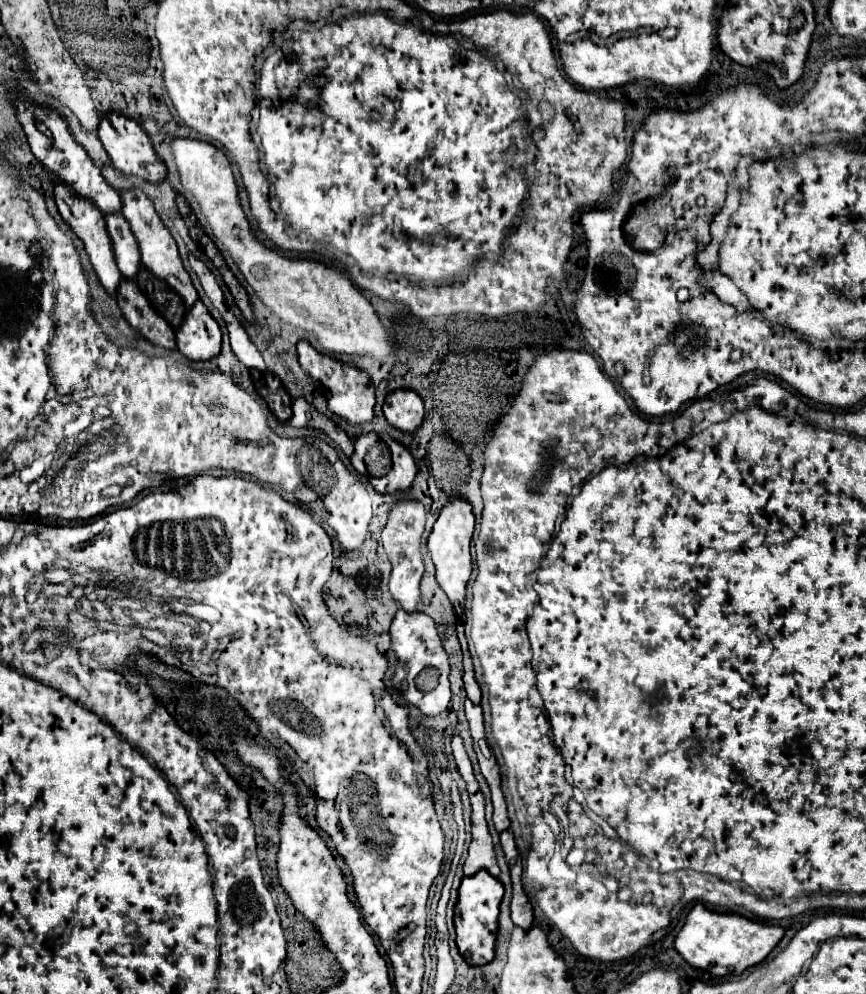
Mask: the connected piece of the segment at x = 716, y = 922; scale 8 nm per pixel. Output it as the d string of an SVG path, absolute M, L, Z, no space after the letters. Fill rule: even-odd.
M696 904L686 916L686 922L674 940L674 948L688 964L706 970L712 976L740 976L746 968L760 964L782 936L784 930L780 926L766 926L738 914L712 912L706 906Z

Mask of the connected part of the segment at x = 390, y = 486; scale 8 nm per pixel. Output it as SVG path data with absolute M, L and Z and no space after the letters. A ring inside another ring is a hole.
M380 434L380 438L388 444L390 454L392 454L392 470L382 478L370 478L370 484L380 492L380 494L394 494L400 490L408 490L416 478L416 462L412 458L412 454L398 444L396 440L392 440L386 434Z

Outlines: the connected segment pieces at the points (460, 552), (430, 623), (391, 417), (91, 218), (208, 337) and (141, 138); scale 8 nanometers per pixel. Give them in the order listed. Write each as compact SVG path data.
M454 498L446 502L446 506L440 510L440 516L432 528L432 534L428 536L428 552L436 566L436 582L446 592L448 600L460 606L464 604L466 584L472 576L472 556L470 556L472 532L474 532L472 506L462 498Z
M402 610L396 612L392 626L390 626L390 638L392 638L392 650L396 652L398 664L394 672L394 688L400 682L408 682L408 692L402 696L410 706L416 706L424 716L438 716L446 712L450 704L450 684L448 684L448 656L442 648L442 640L438 636L438 630L434 626L434 620L426 614L414 612L406 614Z
M396 390L386 396L384 416L400 432L416 432L424 422L422 398L412 390Z
M58 184L54 188L54 194L56 194L56 206L58 206L58 212L60 216L64 218L64 222L72 228L72 232L84 242L84 248L86 248L86 254L94 266L94 272L100 280L100 284L106 288L108 294L116 296L116 286L120 286L120 270L116 266L116 258L114 258L114 250L112 250L112 240L108 236L108 230L106 230L106 222L104 222L104 214L100 214L100 210L96 210L96 206L92 206L92 202L84 202L84 198L72 194L68 190L68 186L64 184Z
M196 302L184 316L180 330L176 332L176 344L180 354L192 362L206 362L220 354L220 326L210 316L202 302Z
M110 114L108 118L102 118L100 126L98 126L98 136L112 160L112 166L124 174L124 176L136 176L142 178L150 184L160 184L166 178L166 168L164 164L156 158L156 152L150 144L150 138L146 136L146 132L130 118L124 118L120 114Z

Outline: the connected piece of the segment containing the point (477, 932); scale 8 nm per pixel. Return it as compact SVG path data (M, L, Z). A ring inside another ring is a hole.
M480 870L470 878L462 878L462 884L458 888L456 912L454 912L456 946L462 958L472 966L488 964L494 958L494 942L498 932L498 906L500 906L502 894L504 894L504 888L500 880L490 876L486 870Z

